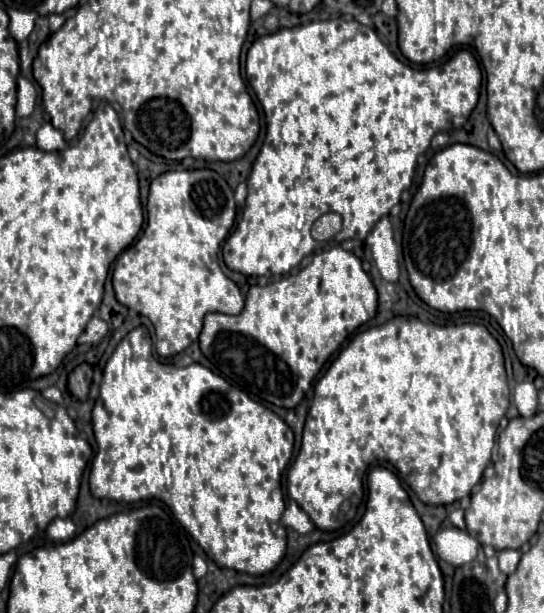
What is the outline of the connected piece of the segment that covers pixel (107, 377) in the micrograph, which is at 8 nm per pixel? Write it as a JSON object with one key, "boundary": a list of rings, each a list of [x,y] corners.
{"boundary":[[[140,326],[140,328],[134,328],[110,356],[110,360],[104,368],[102,384],[100,384],[100,398],[96,400],[94,410],[92,410],[92,422],[94,422],[94,436],[98,442],[98,452],[92,460],[92,470],[90,470],[90,492],[94,498],[108,498],[108,500],[116,500],[116,502],[138,502],[138,500],[146,500],[146,498],[156,498],[156,500],[164,502],[172,510],[174,518],[200,544],[200,548],[206,552],[206,556],[210,560],[214,560],[216,566],[220,566],[220,568],[232,568],[238,572],[260,576],[260,574],[274,570],[280,564],[280,560],[286,552],[286,528],[280,522],[286,506],[284,506],[284,494],[282,494],[280,480],[282,480],[284,468],[288,466],[288,462],[292,458],[294,434],[286,426],[286,422],[280,420],[272,410],[254,402],[248,394],[230,386],[224,378],[216,376],[202,364],[190,364],[184,368],[176,368],[172,364],[160,362],[152,354],[152,340],[150,340],[148,330],[144,326]]]}

